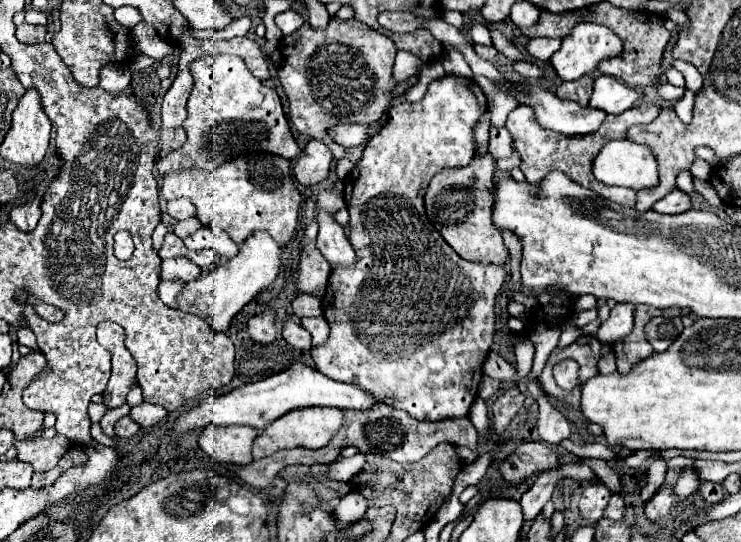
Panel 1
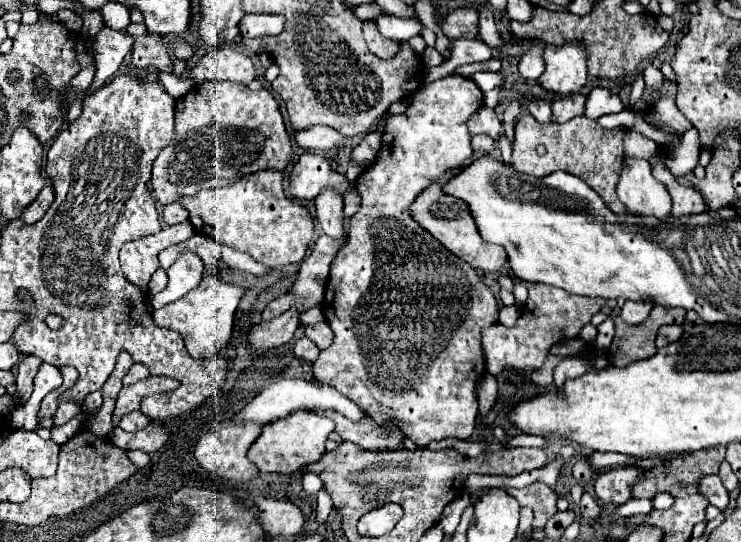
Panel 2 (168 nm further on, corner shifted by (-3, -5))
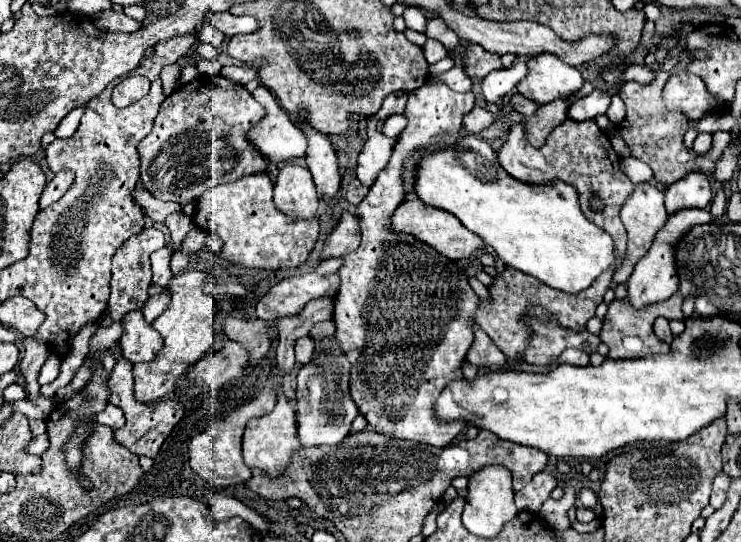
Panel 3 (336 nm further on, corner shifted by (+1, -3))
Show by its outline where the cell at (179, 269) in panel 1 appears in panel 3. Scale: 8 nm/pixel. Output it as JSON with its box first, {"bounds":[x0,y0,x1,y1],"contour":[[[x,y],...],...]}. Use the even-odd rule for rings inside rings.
{"bounds":[164,211,194,247],"contour":[[[184,211],[182,213],[174,213],[174,215],[168,215],[168,219],[164,221],[164,225],[170,229],[170,235],[172,235],[172,241],[170,241],[170,247],[180,247],[186,233],[194,227],[194,219],[192,215],[186,215]]]}

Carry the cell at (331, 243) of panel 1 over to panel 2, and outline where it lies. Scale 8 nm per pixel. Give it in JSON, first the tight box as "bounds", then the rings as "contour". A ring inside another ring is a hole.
{"bounds":[316,189,344,239],"contour":[[[324,189],[316,199],[316,219],[322,227],[322,233],[334,239],[344,235],[344,213],[342,213],[342,193],[334,193],[334,189]]]}

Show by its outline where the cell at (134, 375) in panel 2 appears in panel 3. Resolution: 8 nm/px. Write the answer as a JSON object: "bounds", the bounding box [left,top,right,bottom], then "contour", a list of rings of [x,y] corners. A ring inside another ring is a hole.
{"bounds":[120,311,162,363],"contour":[[[130,311],[122,317],[122,337],[120,347],[126,359],[132,363],[152,361],[162,349],[162,337],[150,325],[144,323],[140,311]]]}

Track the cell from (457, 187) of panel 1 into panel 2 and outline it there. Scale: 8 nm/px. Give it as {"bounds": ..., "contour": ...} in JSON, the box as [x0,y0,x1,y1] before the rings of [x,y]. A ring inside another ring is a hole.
{"bounds":[410,183,508,273],"contour":[[[432,183],[428,189],[424,189],[420,193],[418,201],[414,201],[410,213],[446,249],[450,249],[456,257],[460,257],[466,263],[470,263],[474,269],[490,273],[490,271],[500,271],[508,263],[506,251],[500,245],[492,245],[492,243],[486,243],[482,239],[482,235],[478,233],[478,227],[474,225],[474,217],[470,215],[468,205],[464,201],[460,201],[458,197],[450,197],[448,193],[444,193],[444,189],[442,189],[440,183]]]}

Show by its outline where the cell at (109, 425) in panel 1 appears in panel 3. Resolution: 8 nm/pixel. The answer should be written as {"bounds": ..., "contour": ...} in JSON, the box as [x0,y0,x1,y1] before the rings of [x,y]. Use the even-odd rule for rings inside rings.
{"bounds":[134,271,214,403],"contour":[[[184,271],[170,279],[170,305],[162,315],[156,317],[152,327],[162,335],[164,347],[158,357],[150,363],[134,365],[134,395],[140,403],[154,403],[158,399],[174,397],[176,383],[182,375],[194,365],[212,345],[210,323],[214,319],[214,299],[202,291],[202,285],[208,281],[208,275],[202,271]]]}

